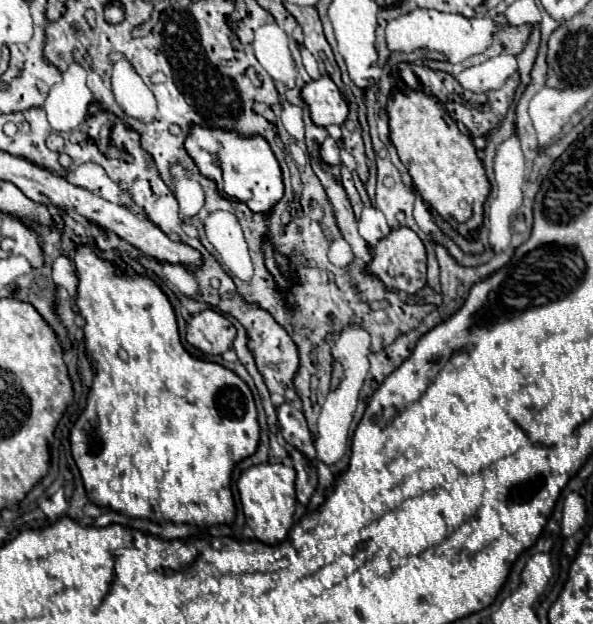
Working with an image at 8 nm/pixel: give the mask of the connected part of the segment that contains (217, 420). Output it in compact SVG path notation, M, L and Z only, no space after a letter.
M77 246L73 264L77 268L77 310L79 314L85 318L85 348L87 348L87 356L93 368L93 386L89 390L87 396L87 408L81 412L81 416L77 418L77 422L71 428L69 434L69 442L71 442L71 454L75 464L79 466L79 472L83 476L83 484L87 490L87 496L91 502L95 502L97 506L105 506L117 512L123 512L131 518L147 518L153 522L175 522L175 524L195 524L197 526L211 526L211 524L223 524L223 522L233 522L235 518L235 504L233 504L233 496L231 496L231 470L233 466L251 456L257 448L259 442L259 422L257 422L257 408L253 402L253 394L249 390L249 386L229 368L217 364L217 362L207 362L201 358L191 356L179 338L179 330L177 330L177 318L175 318L175 310L169 302L169 298L165 296L165 292L149 278L143 274L127 274L123 272L115 262L103 258L101 254L97 254L95 246Z

